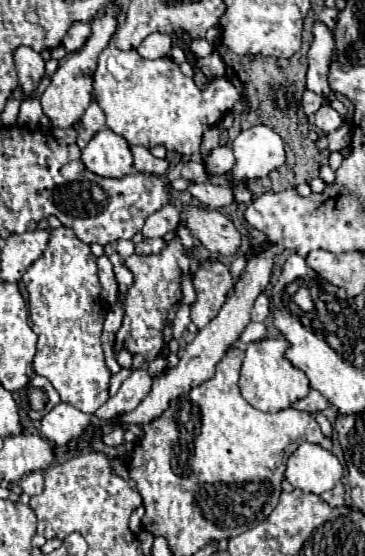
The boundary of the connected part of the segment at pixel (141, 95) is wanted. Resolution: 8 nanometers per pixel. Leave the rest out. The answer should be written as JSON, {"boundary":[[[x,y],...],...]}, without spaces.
{"boundary":[[[106,49],[100,55],[98,69],[94,73],[94,99],[98,101],[98,105],[106,113],[108,129],[112,129],[116,135],[124,137],[130,145],[142,145],[142,147],[152,147],[162,151],[168,149],[168,151],[178,151],[180,155],[192,155],[200,149],[202,133],[204,133],[206,126],[215,124],[216,117],[222,117],[226,111],[232,111],[234,103],[240,99],[240,91],[228,79],[214,79],[212,83],[208,83],[208,87],[204,91],[200,91],[194,85],[194,81],[190,77],[182,75],[180,67],[168,57],[148,61],[148,59],[142,59],[134,49],[132,51],[118,51],[118,55],[120,55],[120,59],[118,59],[120,65],[130,71],[130,77],[118,81],[108,71],[108,67],[106,67],[108,49]]]}

